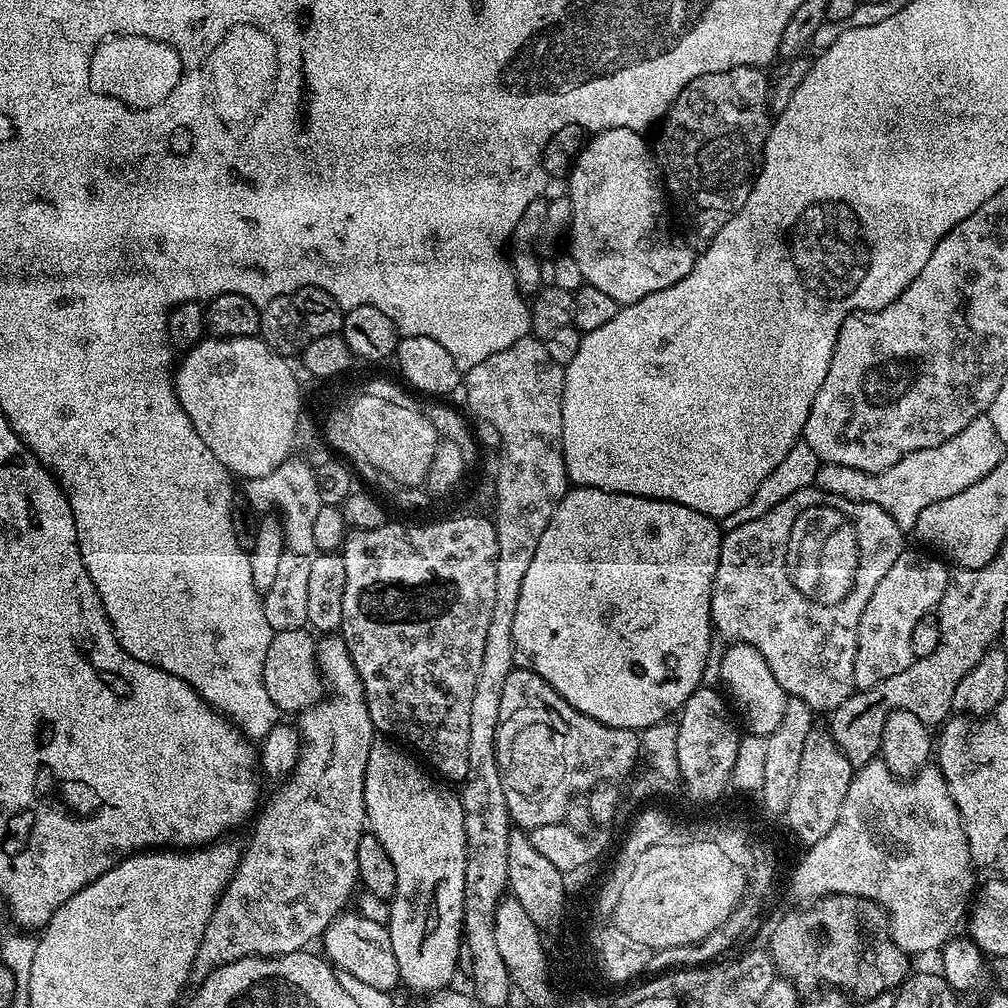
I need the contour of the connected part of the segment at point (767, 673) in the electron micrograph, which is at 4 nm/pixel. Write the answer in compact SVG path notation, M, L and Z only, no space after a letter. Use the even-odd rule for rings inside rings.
M732 642L728 649L718 660L718 677L728 687L727 695L731 703L740 707L739 719L744 719L743 727L753 736L769 737L774 730L778 730L778 724L782 722L782 714L786 703L786 693L778 678L766 666L766 658L758 654L758 650L749 644ZM736 703L736 704L735 704Z

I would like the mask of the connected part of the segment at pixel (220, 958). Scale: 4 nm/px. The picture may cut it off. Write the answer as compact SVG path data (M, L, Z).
M324 634L316 640L316 665L320 668L321 677L326 681L327 691L330 693L325 695L314 706L305 708L299 713L298 731L301 738L300 756L296 760L296 767L288 773L284 784L272 796L272 801L268 805L263 805L262 811L255 819L254 825L256 829L252 832L252 841L249 842L248 848L243 849L240 864L236 867L235 874L228 881L228 886L224 890L223 896L216 901L216 907L212 909L212 917L206 926L206 930L202 934L202 942L198 946L198 954L196 955L196 963L192 965L192 976L197 981L205 980L208 973L218 964L229 964L235 960L241 960L247 956L285 956L286 954L294 954L295 952L305 951L309 947L308 944L312 939L323 937L325 930L334 923L337 916L345 911L344 903L348 900L348 895L352 892L352 887L358 884L358 842L366 835L366 806L364 805L364 779L366 778L366 762L370 762L370 750L374 743L374 729L372 727L372 719L370 718L370 710L366 706L366 698L364 697L364 687L362 686L362 678L358 678L358 670L354 666L354 662L350 658L350 650L346 646L343 635L340 634Z

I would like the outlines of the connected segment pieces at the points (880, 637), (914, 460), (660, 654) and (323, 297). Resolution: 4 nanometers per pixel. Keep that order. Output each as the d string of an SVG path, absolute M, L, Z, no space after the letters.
M901 552L898 562L886 570L882 582L878 582L874 594L870 594L866 610L862 610L862 618L858 622L858 650L854 658L857 689L872 688L886 678L894 678L894 674L902 674L902 670L913 662L910 638L914 635L914 625L918 618L935 613L950 579L949 565L943 559L924 552Z
M983 415L974 418L974 422L970 422L966 430L954 434L954 438L926 450L914 450L914 454L906 454L902 462L890 466L884 472L863 472L854 470L854 466L821 463L815 487L854 502L870 502L874 506L882 506L882 510L926 510L926 506L934 506L934 502L954 498L954 494L962 494L966 486L974 486L974 482L986 478L986 474L990 474L990 470L994 470L998 462L1006 459L1004 448L1006 442L998 434L998 430L994 430L994 422Z
M569 487L568 493L562 498L562 502L558 506L558 510L554 510L554 518L550 518L550 522L546 526L546 534L542 534L542 539L539 540L538 550L534 550L534 558L530 561L530 566L526 570L525 580L522 581L522 594L518 596L518 611L514 614L514 642L516 643L519 659L527 667L531 668L533 672L537 672L543 680L550 682L550 686L554 686L554 690L558 690L558 694L562 694L562 698L566 698L566 702L570 702L570 706L574 706L582 714L586 714L606 726L643 730L655 724L665 723L671 717L668 715L671 712L672 715L679 713L685 702L690 698L690 694L694 694L694 690L701 687L703 680L700 679L705 679L706 676L704 670L706 658L713 655L714 652L714 649L712 649L712 636L714 637L714 629L712 627L712 587L714 586L714 574L718 570L721 539L721 525L713 517L702 514L698 510L690 510L690 506L682 506L669 500L651 500L645 496L631 496L625 492L607 492L601 488Z
M300 288L297 292L274 298L260 308L258 335L275 352L285 358L292 358L303 352L306 346L310 346L314 338L339 333L344 326L344 313L345 309L340 308L338 302L334 302L329 292L324 292L321 288Z

